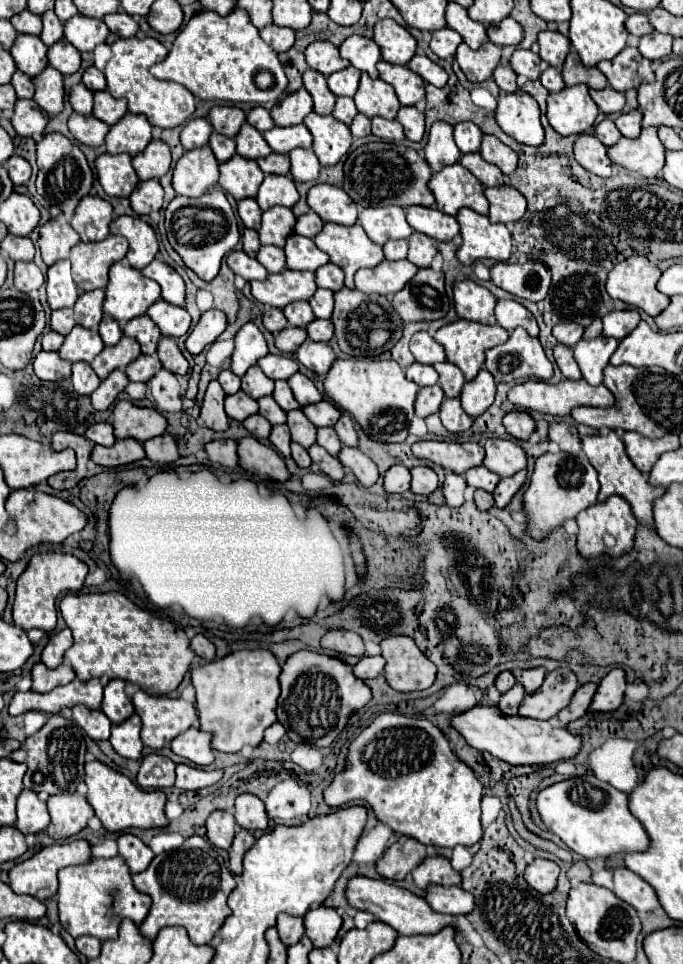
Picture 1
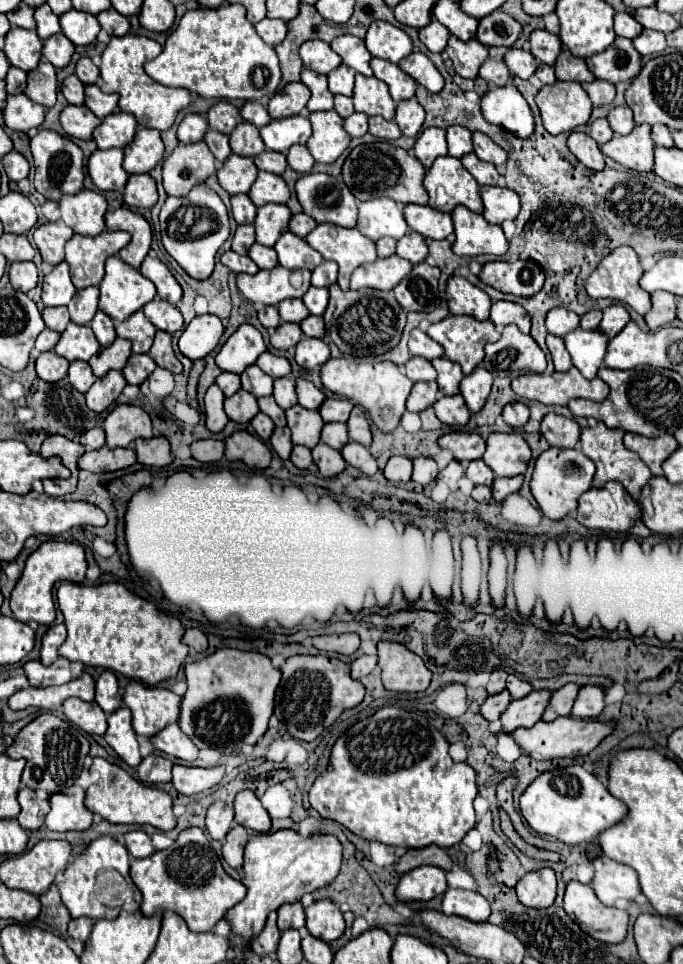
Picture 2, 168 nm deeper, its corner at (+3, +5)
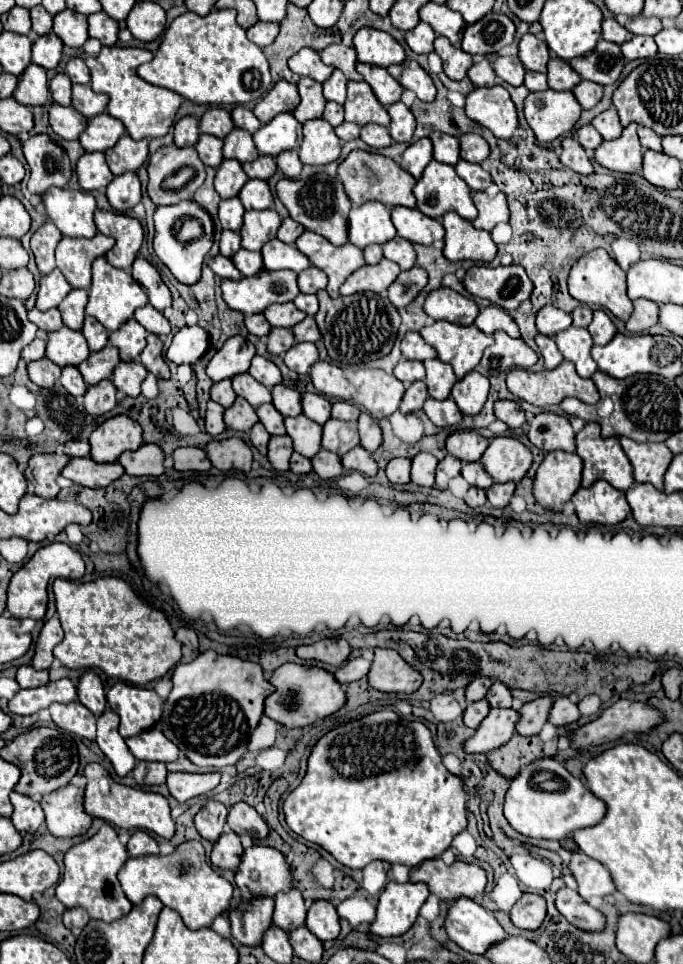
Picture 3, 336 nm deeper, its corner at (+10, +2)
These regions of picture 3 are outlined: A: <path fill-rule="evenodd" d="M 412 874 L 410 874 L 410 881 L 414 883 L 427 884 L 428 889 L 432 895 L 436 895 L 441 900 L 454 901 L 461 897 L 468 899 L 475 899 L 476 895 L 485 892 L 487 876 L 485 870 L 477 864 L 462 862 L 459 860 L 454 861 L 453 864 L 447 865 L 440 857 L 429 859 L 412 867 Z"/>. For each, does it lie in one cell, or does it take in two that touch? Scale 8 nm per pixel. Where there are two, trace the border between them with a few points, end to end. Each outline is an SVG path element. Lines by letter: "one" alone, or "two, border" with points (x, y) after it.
A: one

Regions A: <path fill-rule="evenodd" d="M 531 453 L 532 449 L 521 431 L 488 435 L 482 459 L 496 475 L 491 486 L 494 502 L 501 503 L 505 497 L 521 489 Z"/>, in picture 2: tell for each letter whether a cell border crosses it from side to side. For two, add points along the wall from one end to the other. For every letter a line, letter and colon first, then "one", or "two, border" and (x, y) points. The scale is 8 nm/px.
A: two, border (523, 475), (509, 476), (496, 476)

